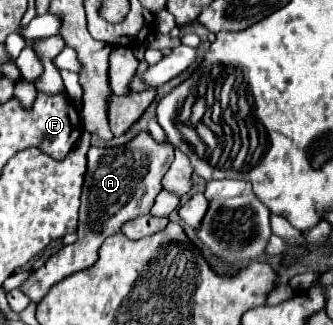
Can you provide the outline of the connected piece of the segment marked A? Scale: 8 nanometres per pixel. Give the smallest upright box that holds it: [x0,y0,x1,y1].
[20,130,174,302]

